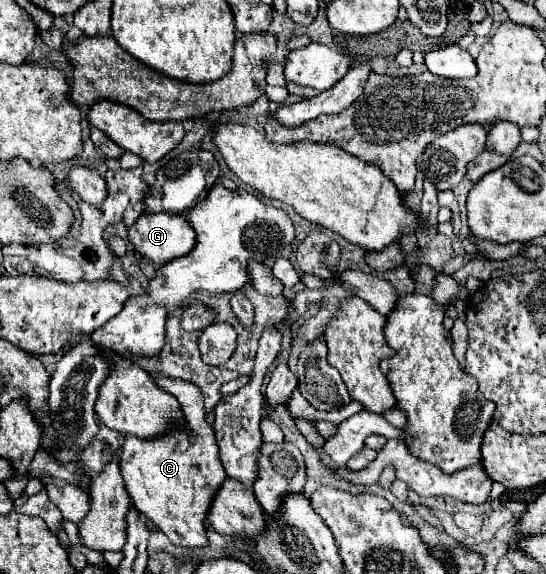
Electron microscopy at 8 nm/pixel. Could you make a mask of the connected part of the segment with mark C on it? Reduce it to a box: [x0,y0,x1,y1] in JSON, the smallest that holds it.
[120,372,226,546]

